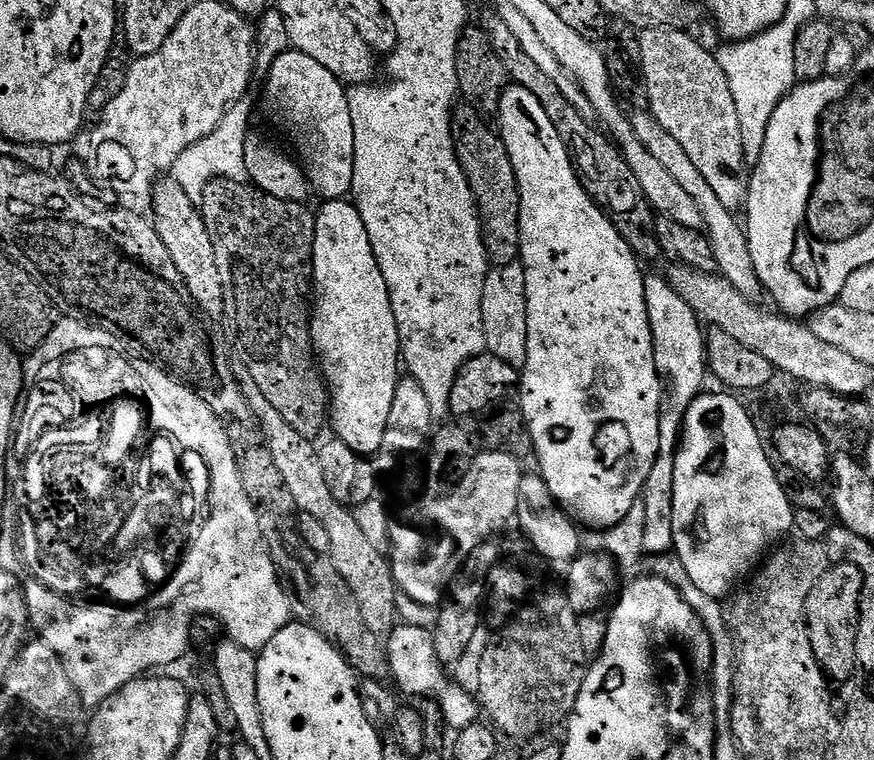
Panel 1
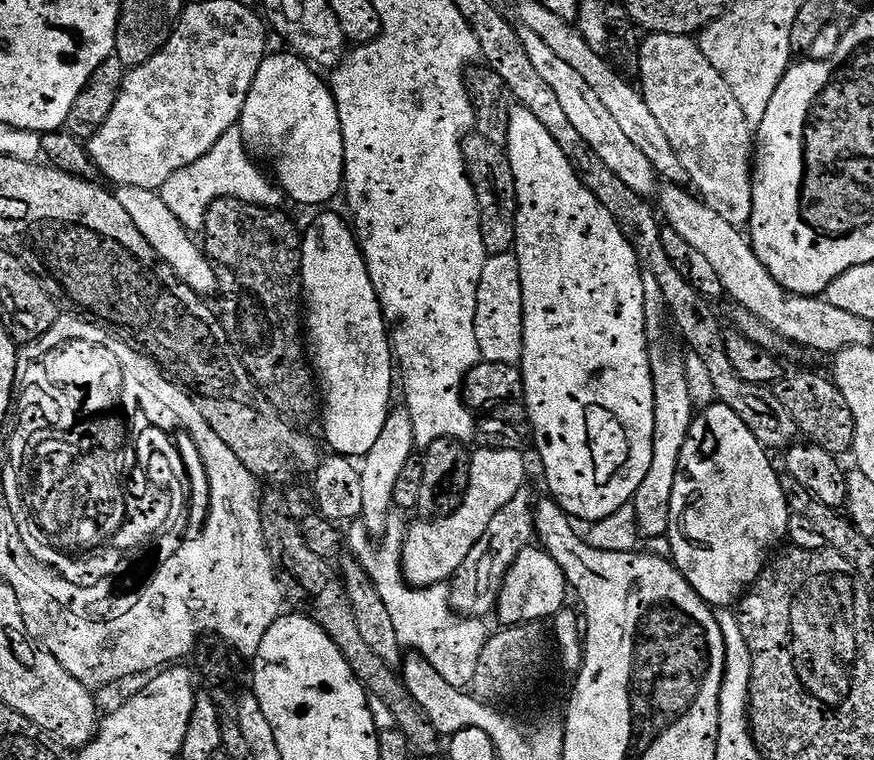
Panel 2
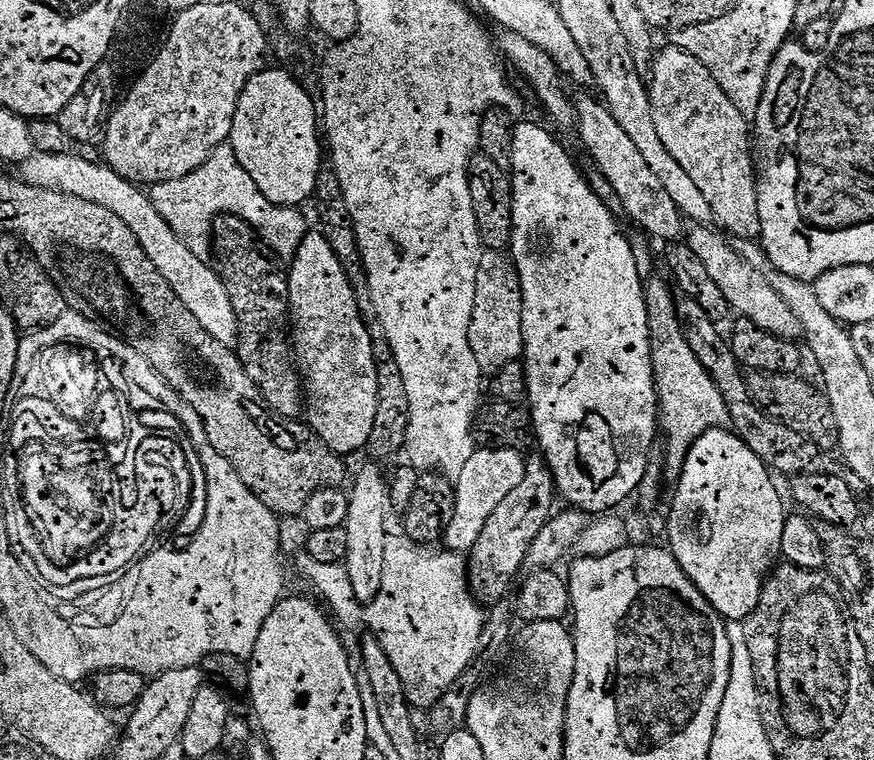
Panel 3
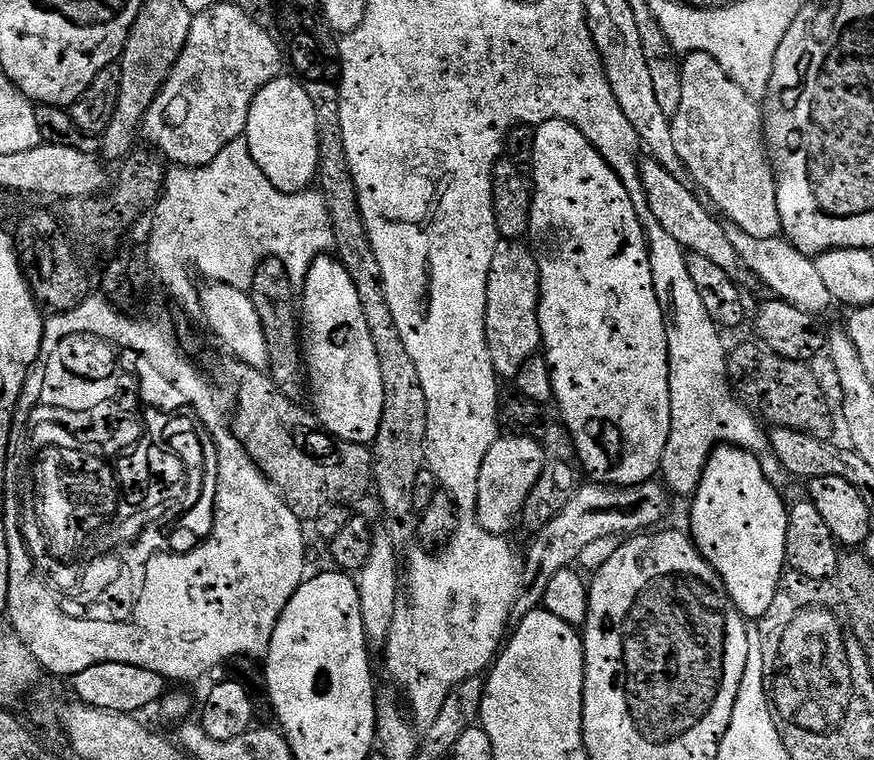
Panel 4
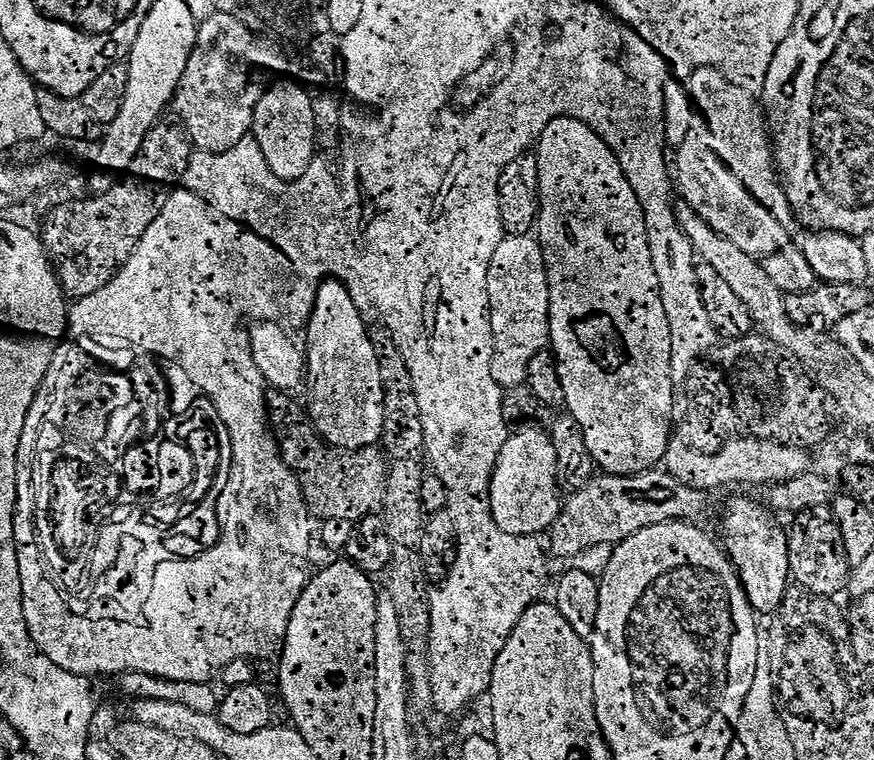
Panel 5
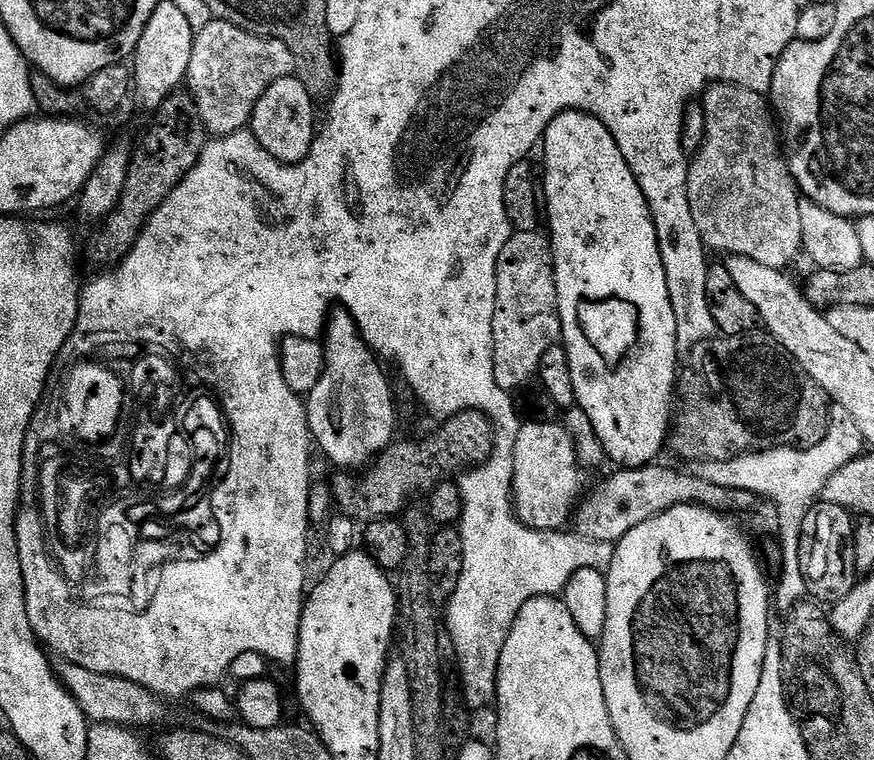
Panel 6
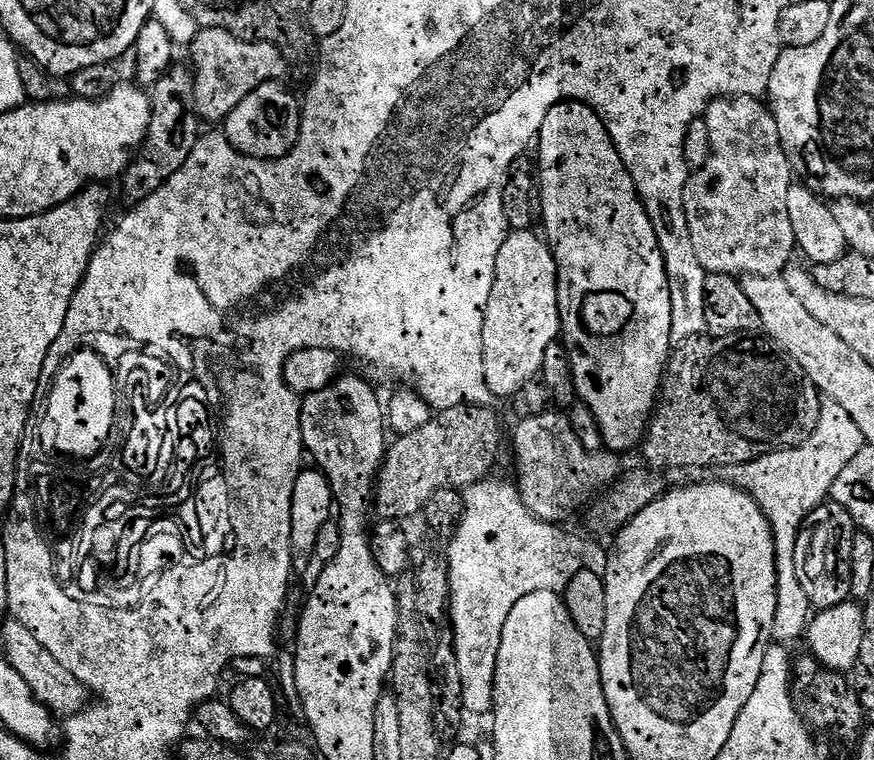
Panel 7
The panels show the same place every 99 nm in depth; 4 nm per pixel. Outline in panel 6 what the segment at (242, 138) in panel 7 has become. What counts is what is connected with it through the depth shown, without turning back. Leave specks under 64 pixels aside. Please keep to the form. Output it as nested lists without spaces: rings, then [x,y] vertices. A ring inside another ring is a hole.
[[[295,75],[271,84],[252,112],[250,131],[256,137],[257,145],[281,164],[301,164],[310,154],[312,141],[318,136],[312,104],[314,98],[309,95],[303,81]]]

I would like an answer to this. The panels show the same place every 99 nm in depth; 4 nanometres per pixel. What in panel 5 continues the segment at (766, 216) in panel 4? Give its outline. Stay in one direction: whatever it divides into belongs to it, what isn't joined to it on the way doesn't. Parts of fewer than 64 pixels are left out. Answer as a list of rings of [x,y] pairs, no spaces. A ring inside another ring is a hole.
[[[714,67],[696,69],[687,78],[686,89],[695,112],[684,142],[675,151],[674,160],[684,160],[684,148],[692,148],[692,136],[700,136],[700,132],[696,132],[696,124],[712,124],[712,132],[716,132],[716,136],[724,136],[724,144],[728,144],[728,152],[732,152],[732,156],[728,156],[728,160],[732,160],[732,172],[736,172],[736,176],[740,176],[740,180],[744,180],[744,184],[748,184],[748,188],[752,188],[752,192],[772,208],[772,216],[776,216],[776,224],[780,224],[780,232],[784,232],[780,250],[793,245],[798,228],[792,214],[794,208],[783,185],[776,183],[772,150],[757,95],[730,83]]]

